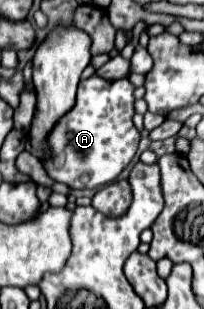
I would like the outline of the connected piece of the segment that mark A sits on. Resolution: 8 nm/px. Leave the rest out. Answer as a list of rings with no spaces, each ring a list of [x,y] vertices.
[[[97,75],[79,83],[77,105],[49,135],[51,157],[43,165],[53,181],[65,183],[71,189],[97,189],[111,183],[129,165],[141,139],[131,121],[135,113],[133,89],[129,79],[105,81]]]

